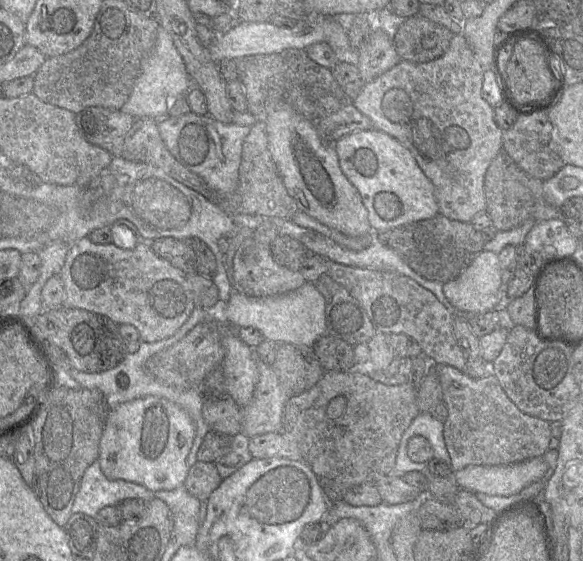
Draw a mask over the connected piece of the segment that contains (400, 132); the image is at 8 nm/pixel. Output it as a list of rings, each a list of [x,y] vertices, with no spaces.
[[[463,33],[455,34],[451,40],[449,49],[440,58],[425,63],[414,63],[406,60],[401,60],[390,70],[376,77],[372,81],[366,82],[361,93],[355,100],[352,101],[353,105],[361,113],[370,118],[373,123],[373,129],[391,135],[412,153],[418,165],[425,173],[425,175],[431,180],[434,186],[434,196],[439,206],[439,213],[449,219],[461,222],[471,223],[472,219],[477,214],[486,211],[486,199],[484,193],[485,174],[492,160],[498,154],[500,154],[503,148],[503,131],[497,126],[494,120],[494,108],[490,106],[482,97],[484,72],[485,69],[476,59],[474,51]]]

